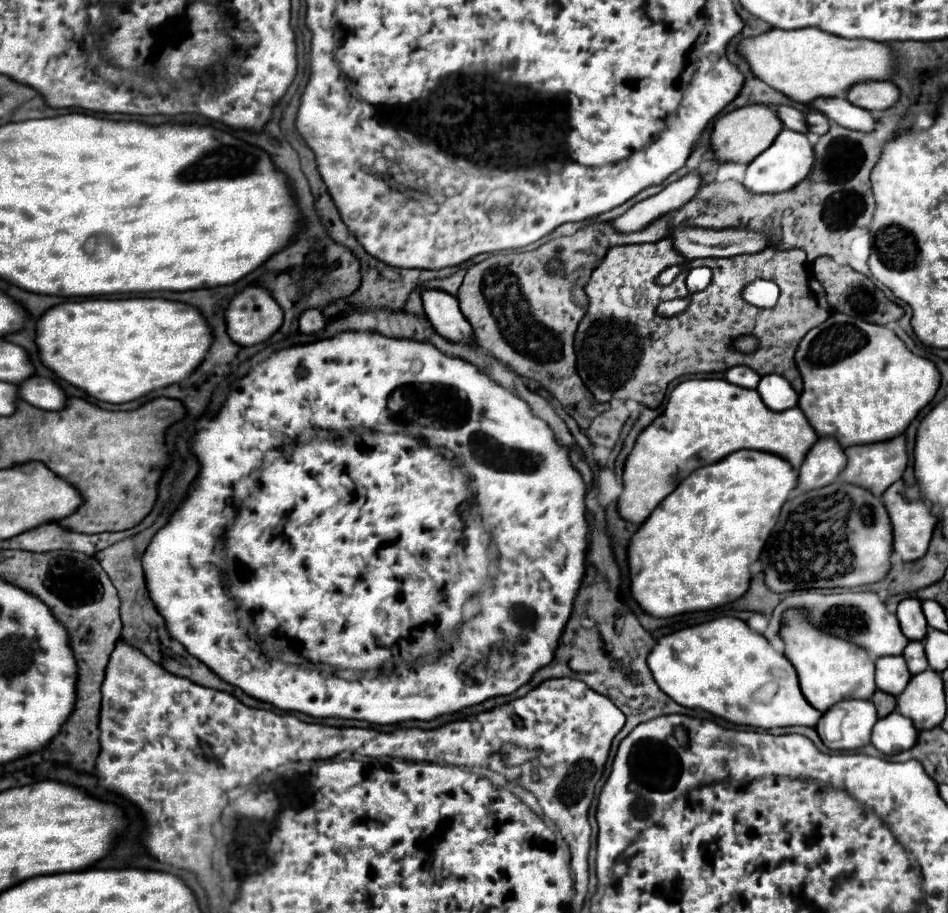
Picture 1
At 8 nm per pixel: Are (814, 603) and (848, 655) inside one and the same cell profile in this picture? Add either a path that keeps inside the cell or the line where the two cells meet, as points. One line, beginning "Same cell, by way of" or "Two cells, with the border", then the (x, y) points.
Two cells, with the border (796, 609), (804, 609), (807, 620), (815, 628), (826, 632), (828, 635), (847, 640), (848, 643), (856, 644), (856, 647), (867, 651), (868, 655)

